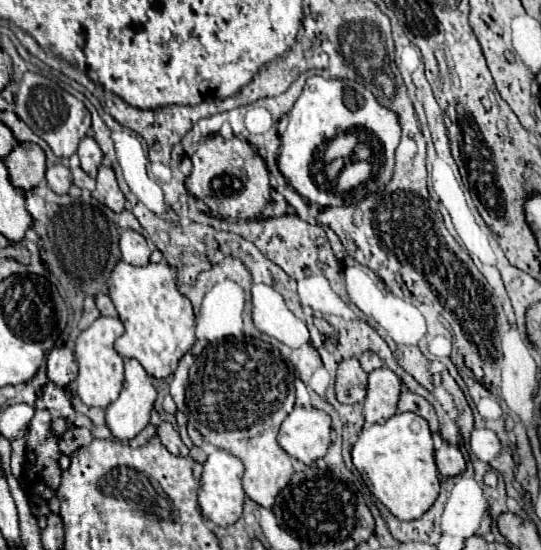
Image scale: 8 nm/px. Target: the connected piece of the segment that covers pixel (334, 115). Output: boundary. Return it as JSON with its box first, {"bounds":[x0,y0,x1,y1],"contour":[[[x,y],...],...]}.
{"bounds":[278,76,400,206],"contour":[[[310,76],[306,80],[306,86],[296,100],[294,108],[288,112],[288,128],[282,134],[282,144],[280,144],[280,156],[278,156],[278,168],[280,172],[288,178],[290,186],[304,196],[306,200],[320,204],[320,206],[344,206],[348,196],[336,196],[334,194],[334,180],[332,176],[326,174],[326,162],[322,160],[322,152],[328,144],[328,140],[336,138],[342,132],[348,132],[352,128],[366,128],[374,132],[384,148],[384,162],[377,179],[388,184],[392,178],[395,152],[400,142],[400,122],[398,114],[392,112],[390,108],[382,106],[372,90],[364,88],[360,82],[354,80],[328,80],[322,76]]]}

